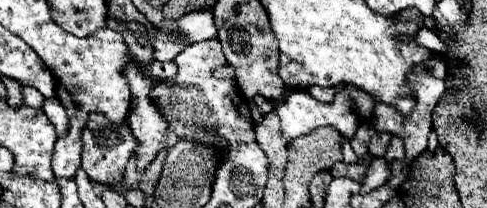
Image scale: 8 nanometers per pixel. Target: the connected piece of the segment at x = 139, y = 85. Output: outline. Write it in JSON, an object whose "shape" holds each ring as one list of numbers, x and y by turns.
{"shape":[[135,63,127,67,127,79,131,83,131,95,135,95,137,99,137,109,127,115,127,123,131,125,131,131,139,141,135,149,137,167,145,169,155,159,155,155,165,147,163,133,167,131,167,121,163,119,163,115,159,115,159,111,155,111,155,107,151,107,147,99,147,85,157,81,143,79,143,75,139,75,139,65]]}

